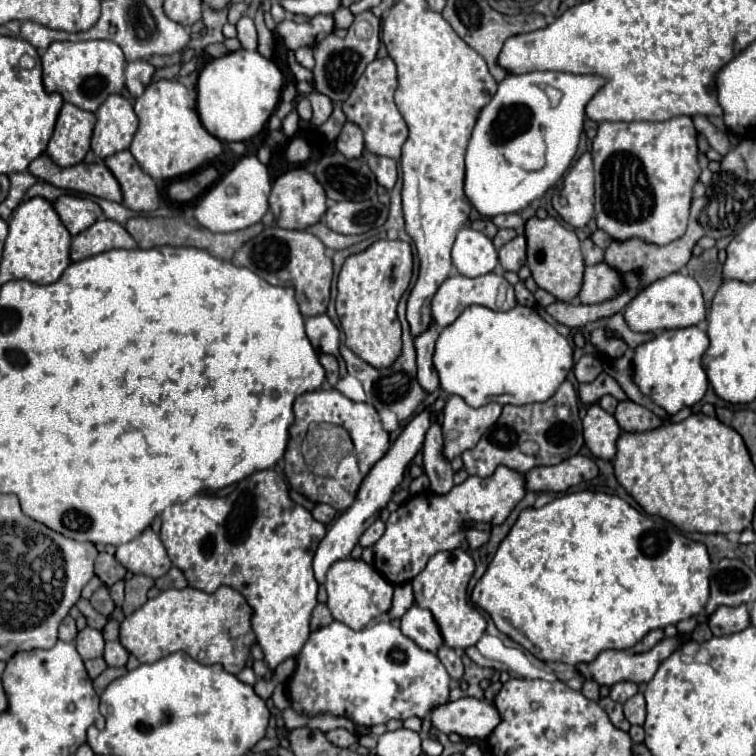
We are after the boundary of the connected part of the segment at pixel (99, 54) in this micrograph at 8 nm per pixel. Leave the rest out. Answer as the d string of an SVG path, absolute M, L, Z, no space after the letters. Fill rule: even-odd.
M54 41L40 57L42 81L48 93L62 95L64 101L74 103L80 109L96 111L104 99L124 89L126 57L122 49L112 41Z

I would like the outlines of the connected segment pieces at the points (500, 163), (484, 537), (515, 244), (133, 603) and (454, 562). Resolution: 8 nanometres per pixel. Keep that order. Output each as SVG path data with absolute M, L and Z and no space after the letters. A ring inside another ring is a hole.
M532 71L524 75L510 75L502 83L498 83L498 91L490 99L490 103L480 111L472 131L472 139L468 143L464 177L464 195L468 203L482 217L492 219L502 213L518 213L524 207L528 207L534 199L540 199L568 171L584 127L584 107L602 87L602 83L604 79L596 75L572 75L558 71ZM540 77L550 77L550 83L542 85L538 81ZM546 85L552 85L562 93L560 103L556 107L552 107L546 99Z
M470 529L470 531L468 531L468 543L470 543L470 549L482 547L484 543L488 543L488 539L490 539L490 533L486 533L486 531L478 531L478 529Z
M518 235L516 239L508 241L498 251L498 261L504 271L518 271L526 261L526 239L524 235Z
M132 575L130 579L126 579L126 599L124 599L124 615L132 615L138 607L142 607L146 603L146 593L148 589L154 587L154 579L152 577L144 577L144 575Z
M454 549L454 551L440 551L432 555L424 571L412 579L416 605L428 609L434 615L434 621L438 623L444 643L452 649L466 649L476 645L486 631L484 617L474 607L470 607L466 599L466 589L472 573L474 573L472 557L462 549Z

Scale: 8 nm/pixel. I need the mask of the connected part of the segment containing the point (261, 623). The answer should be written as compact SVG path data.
M274 469L256 471L242 479L240 485L228 497L192 497L184 503L174 503L162 511L160 539L168 551L174 567L178 567L188 587L212 593L214 589L228 585L236 589L252 607L252 631L256 643L264 651L264 663L274 671L282 661L296 657L310 635L310 613L316 607L318 583L312 571L312 557L318 543L326 535L326 525L312 519L310 511L296 505L288 497L284 479Z

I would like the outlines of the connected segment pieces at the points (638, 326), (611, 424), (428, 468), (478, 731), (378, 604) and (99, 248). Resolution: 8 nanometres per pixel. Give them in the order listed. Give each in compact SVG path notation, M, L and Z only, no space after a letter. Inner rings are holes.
M670 273L670 275L650 283L624 309L624 319L626 319L628 327L638 333L692 327L692 325L698 325L704 317L706 317L706 307L704 307L700 285L690 275L682 275L682 273Z
M590 405L586 417L582 419L584 443L594 457L612 459L616 455L616 439L620 437L620 427L614 415L606 413L600 405Z
M432 415L424 445L422 445L422 453L424 453L424 473L430 479L430 489L438 495L444 495L454 487L452 483L454 471L450 467L450 461L442 455L442 447L444 447L442 427L438 423L438 417Z
M462 697L432 711L432 725L438 731L458 733L464 739L484 741L500 721L502 717L494 705L474 697Z
M362 559L336 561L328 569L328 577L326 577L324 587L328 591L328 603L326 605L332 613L332 617L336 621L348 625L350 629L356 629L356 631L366 627L372 619L384 615L390 609L392 593L394 593L392 583L388 583L372 565L364 563Z
M98 219L92 227L88 227L86 231L78 233L72 239L70 259L82 261L110 249L134 249L134 247L136 241L120 223L110 219Z

